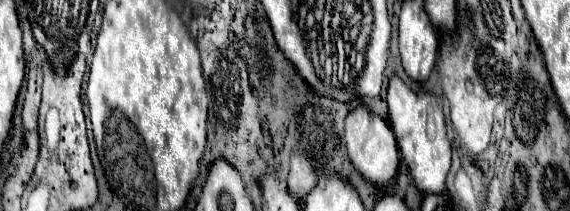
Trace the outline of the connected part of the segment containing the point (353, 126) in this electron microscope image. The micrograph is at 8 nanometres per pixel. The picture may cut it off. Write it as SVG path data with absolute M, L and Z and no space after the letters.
M358 106L348 112L344 140L346 140L350 162L368 182L382 186L396 174L398 164L400 164L400 152L398 152L398 144L396 144L392 126L388 124L386 118L374 114L368 106Z

